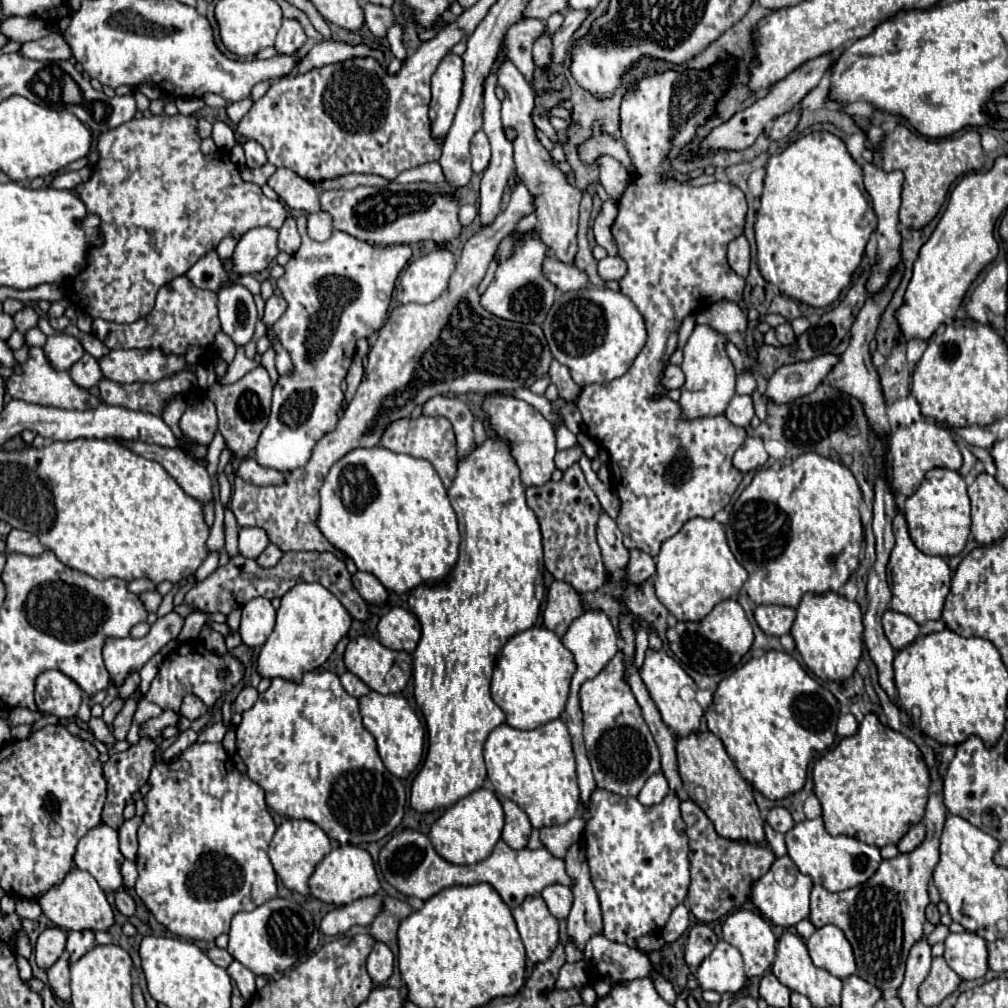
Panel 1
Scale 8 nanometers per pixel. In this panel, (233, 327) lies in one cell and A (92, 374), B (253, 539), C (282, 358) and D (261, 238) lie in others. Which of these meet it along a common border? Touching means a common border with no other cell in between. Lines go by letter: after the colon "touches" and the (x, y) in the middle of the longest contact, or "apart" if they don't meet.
A: apart
B: apart
C: apart
D: touches (234, 268)

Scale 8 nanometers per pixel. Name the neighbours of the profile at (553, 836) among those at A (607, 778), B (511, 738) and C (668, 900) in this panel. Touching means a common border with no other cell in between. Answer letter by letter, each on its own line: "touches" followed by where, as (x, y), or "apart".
A: apart
B: touches (559, 824)
C: touches (585, 824)

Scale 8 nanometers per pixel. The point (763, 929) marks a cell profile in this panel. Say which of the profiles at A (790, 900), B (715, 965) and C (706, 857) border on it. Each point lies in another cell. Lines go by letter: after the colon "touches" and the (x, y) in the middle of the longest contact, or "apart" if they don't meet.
A: touches (765, 917)
B: touches (740, 953)
C: touches (728, 914)

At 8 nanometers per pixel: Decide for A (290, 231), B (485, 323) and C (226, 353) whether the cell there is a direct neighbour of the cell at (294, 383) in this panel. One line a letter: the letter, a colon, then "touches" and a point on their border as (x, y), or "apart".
A: touches (299, 236)
B: touches (312, 449)
C: apart

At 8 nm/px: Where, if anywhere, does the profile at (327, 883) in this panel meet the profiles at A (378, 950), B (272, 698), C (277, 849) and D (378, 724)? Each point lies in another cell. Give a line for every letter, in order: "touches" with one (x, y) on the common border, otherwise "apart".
A: apart
B: touches (353, 844)
C: touches (313, 871)
D: apart

